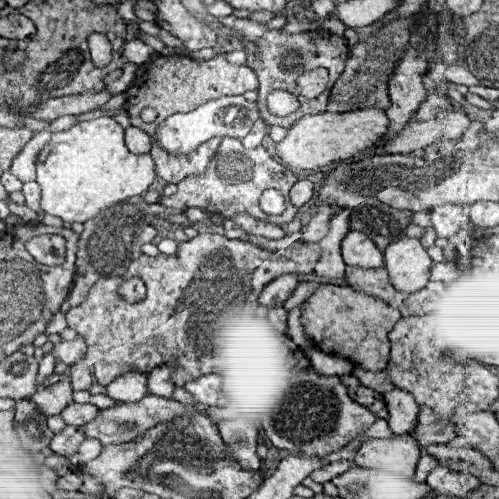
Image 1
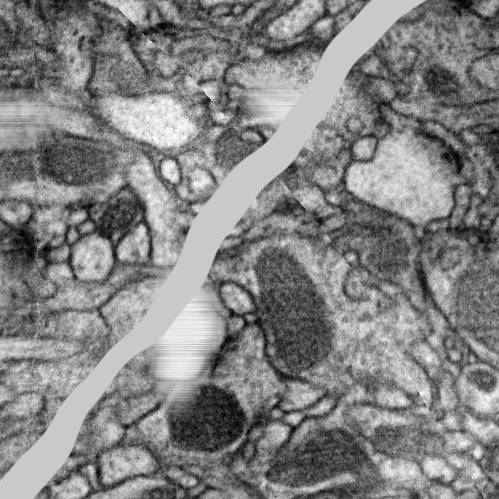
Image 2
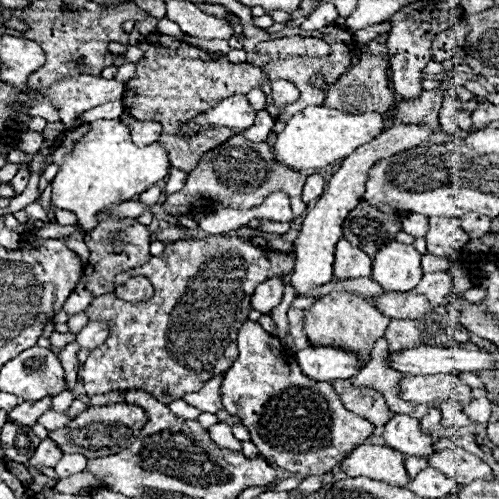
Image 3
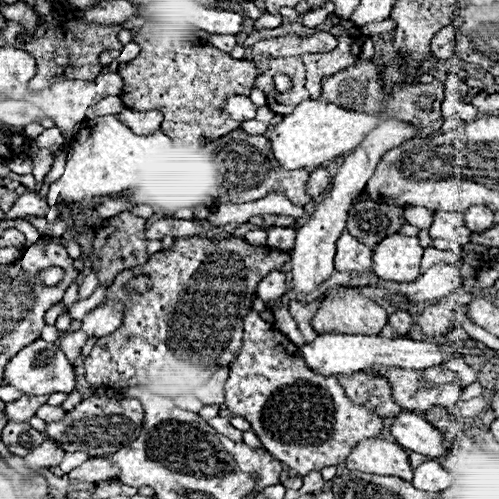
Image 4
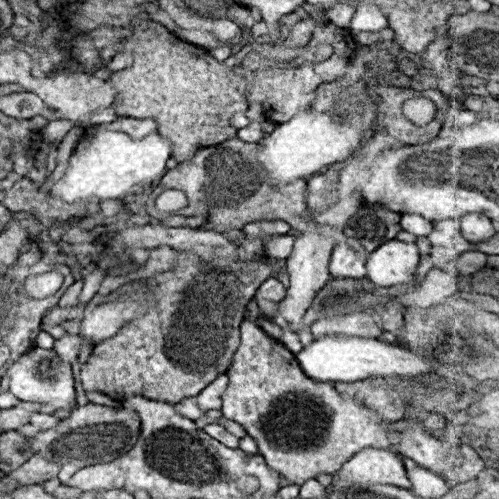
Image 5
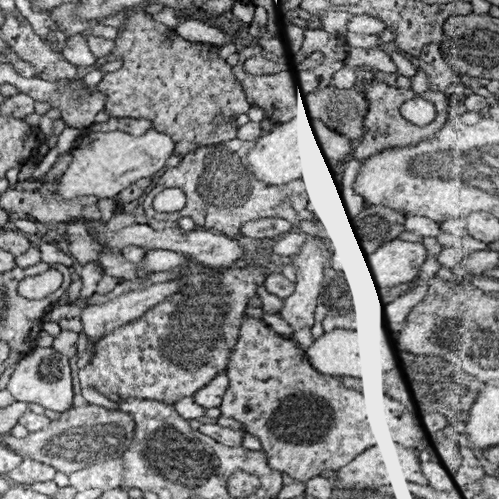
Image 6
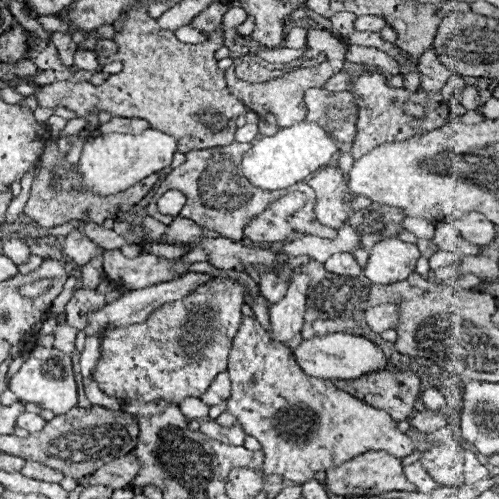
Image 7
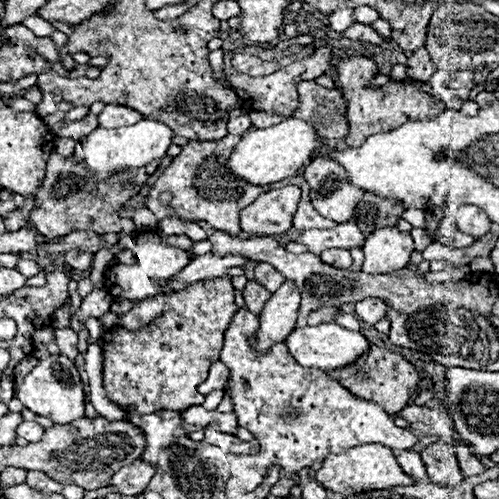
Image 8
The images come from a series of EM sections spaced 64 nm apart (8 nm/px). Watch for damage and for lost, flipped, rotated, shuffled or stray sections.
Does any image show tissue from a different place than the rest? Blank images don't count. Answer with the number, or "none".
none

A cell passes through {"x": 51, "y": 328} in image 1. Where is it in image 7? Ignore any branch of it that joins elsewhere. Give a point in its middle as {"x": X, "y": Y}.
{"x": 93, "y": 273}

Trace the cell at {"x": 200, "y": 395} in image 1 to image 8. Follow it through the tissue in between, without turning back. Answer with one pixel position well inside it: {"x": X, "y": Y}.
{"x": 218, "y": 374}

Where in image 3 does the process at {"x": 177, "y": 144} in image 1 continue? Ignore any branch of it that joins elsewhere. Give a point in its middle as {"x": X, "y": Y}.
{"x": 235, "y": 112}

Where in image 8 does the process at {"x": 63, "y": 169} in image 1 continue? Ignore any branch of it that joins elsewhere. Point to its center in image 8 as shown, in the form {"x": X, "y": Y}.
{"x": 105, "y": 152}

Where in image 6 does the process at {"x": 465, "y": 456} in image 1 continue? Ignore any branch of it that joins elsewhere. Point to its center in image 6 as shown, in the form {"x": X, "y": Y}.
{"x": 470, "y": 472}

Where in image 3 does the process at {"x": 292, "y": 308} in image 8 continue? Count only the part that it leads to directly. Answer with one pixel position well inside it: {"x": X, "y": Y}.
{"x": 314, "y": 252}

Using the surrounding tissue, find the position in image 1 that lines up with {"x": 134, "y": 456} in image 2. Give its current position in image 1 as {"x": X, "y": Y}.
{"x": 379, "y": 449}

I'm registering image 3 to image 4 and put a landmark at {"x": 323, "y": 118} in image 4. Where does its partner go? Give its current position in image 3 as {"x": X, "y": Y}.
{"x": 320, "y": 125}

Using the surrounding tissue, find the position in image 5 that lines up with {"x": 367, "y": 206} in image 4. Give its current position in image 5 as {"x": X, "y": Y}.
{"x": 364, "y": 213}

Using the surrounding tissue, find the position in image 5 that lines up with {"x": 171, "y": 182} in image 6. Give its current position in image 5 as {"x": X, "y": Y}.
{"x": 172, "y": 183}

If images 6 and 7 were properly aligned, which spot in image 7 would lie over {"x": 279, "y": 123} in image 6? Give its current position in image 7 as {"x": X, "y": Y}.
{"x": 277, "y": 125}

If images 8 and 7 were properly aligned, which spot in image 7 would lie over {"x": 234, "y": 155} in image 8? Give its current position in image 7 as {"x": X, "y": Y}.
{"x": 239, "y": 163}

